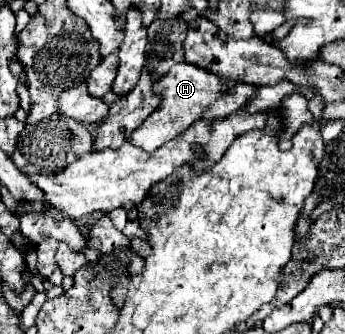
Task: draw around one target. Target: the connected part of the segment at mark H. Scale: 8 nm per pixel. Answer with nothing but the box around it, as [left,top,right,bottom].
[130,62,236,152]

